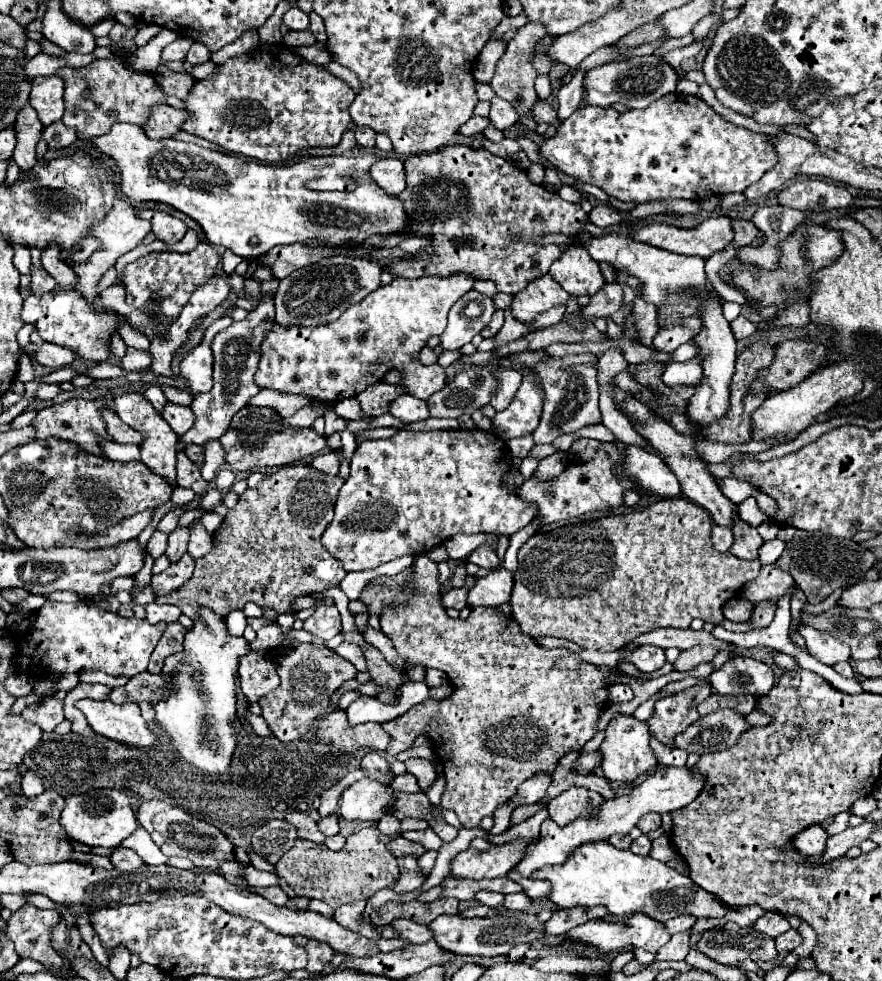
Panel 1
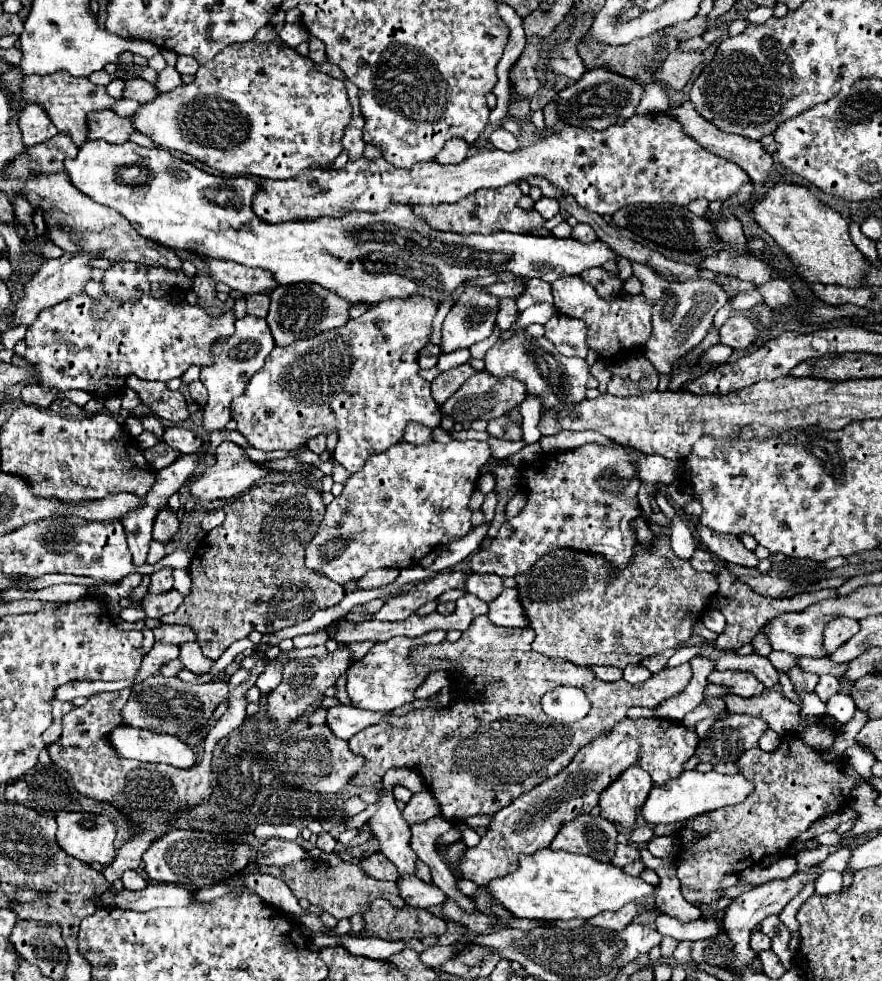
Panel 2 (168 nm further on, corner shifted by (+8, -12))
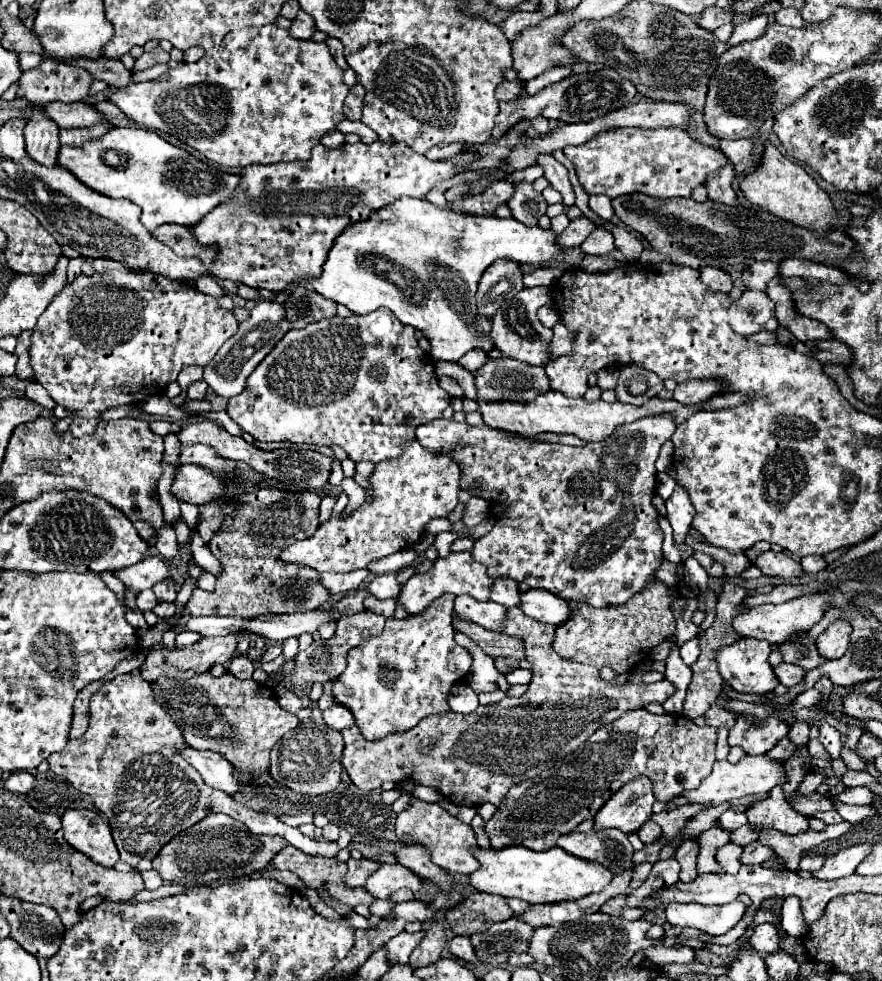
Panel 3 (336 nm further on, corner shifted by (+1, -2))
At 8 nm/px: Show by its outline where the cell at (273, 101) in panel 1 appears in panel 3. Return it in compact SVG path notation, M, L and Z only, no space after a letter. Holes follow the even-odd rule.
M268 24L262 28L232 30L220 46L208 50L198 62L168 70L164 78L118 88L108 96L130 120L142 128L172 134L180 142L198 150L210 162L226 168L250 164L278 164L288 160L308 160L310 148L320 144L320 136L334 130L344 120L342 106L348 86L342 82L344 70L334 62L328 46L314 40L298 40L288 30Z

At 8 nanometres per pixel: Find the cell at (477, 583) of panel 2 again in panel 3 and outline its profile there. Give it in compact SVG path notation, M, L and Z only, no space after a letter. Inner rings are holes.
M496 578L492 592L490 592L490 600L496 604L502 604L506 608L514 608L520 606L520 590L518 584L510 578Z

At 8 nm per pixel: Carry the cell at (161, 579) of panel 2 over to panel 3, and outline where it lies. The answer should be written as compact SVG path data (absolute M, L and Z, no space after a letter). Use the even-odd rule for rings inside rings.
M166 580L166 582L158 582L154 588L156 600L158 602L174 602L176 600L176 590L174 590L174 580Z

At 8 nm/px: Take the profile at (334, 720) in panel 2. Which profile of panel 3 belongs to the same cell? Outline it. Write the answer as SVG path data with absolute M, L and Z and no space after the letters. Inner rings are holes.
M332 704L326 710L322 710L322 718L324 718L326 726L330 726L332 730L344 730L344 728L350 728L354 724L352 712L340 704Z

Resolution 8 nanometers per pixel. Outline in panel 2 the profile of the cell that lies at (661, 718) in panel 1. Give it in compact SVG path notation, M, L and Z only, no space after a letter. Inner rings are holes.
M627 718L609 734L599 736L589 746L581 748L571 764L557 776L535 786L531 792L521 794L509 806L497 812L481 842L473 848L467 848L459 864L461 878L487 886L491 880L507 876L515 870L521 856L533 856L537 850L549 848L551 840L567 820L573 820L583 812L591 812L599 804L599 794L625 768L637 764L651 774L653 784L663 786L669 778L675 778L683 772L683 762L693 756L697 744L697 734L687 730L681 722L659 718Z

